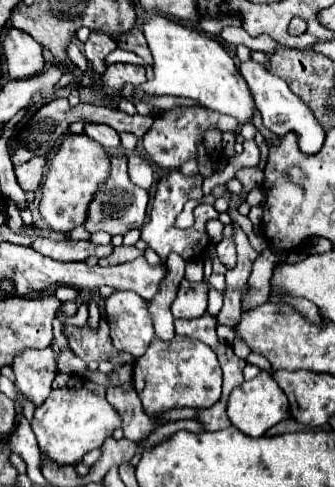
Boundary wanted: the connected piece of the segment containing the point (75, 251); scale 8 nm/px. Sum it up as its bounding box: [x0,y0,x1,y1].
[33,238,113,262]

